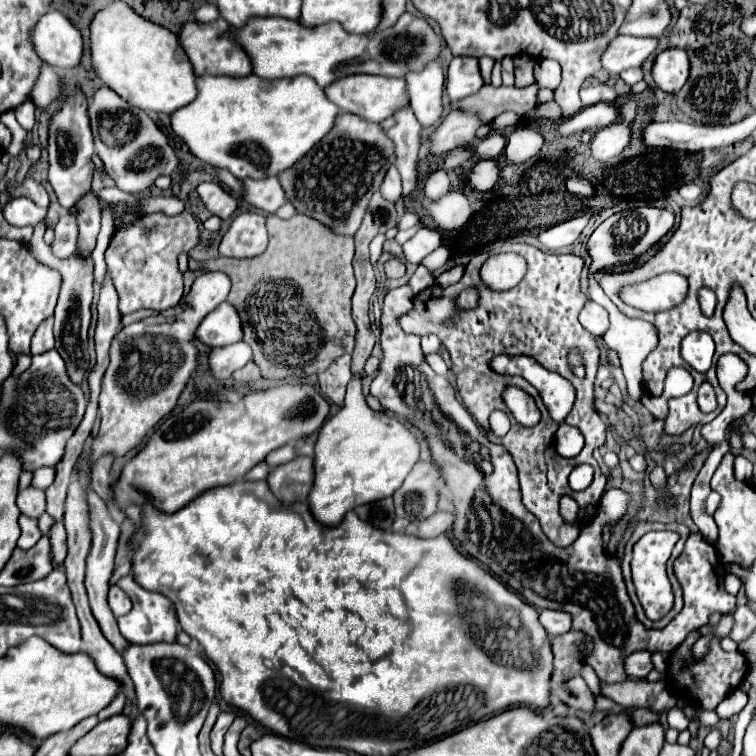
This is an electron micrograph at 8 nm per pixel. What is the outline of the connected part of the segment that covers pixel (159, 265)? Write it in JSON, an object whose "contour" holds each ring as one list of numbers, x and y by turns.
{"contour":[[191,212,177,216,149,214,139,216,135,224,117,230,105,252,113,284,119,292,121,314,131,314,143,308,165,310,177,306,183,298,183,274,177,268,177,256,189,252,199,242,199,224]]}

